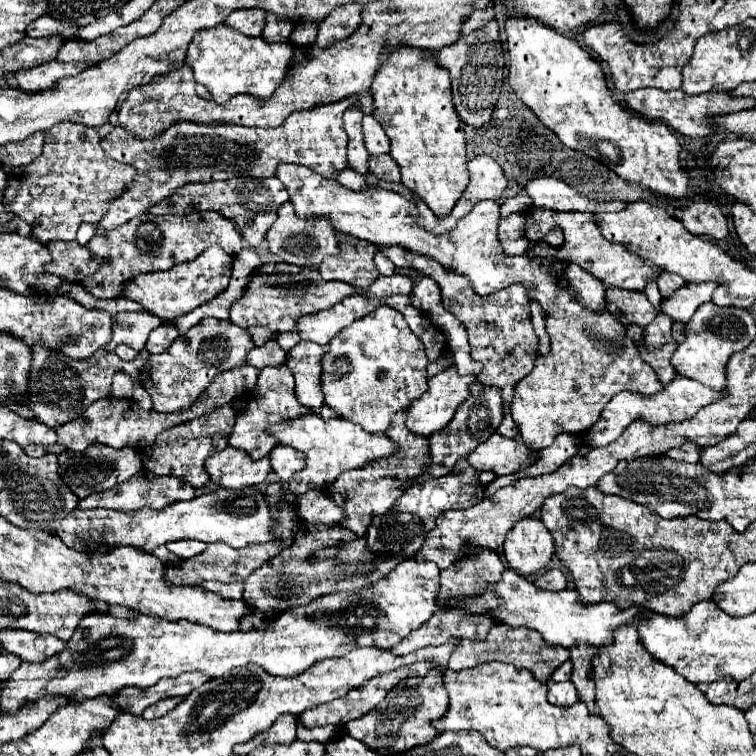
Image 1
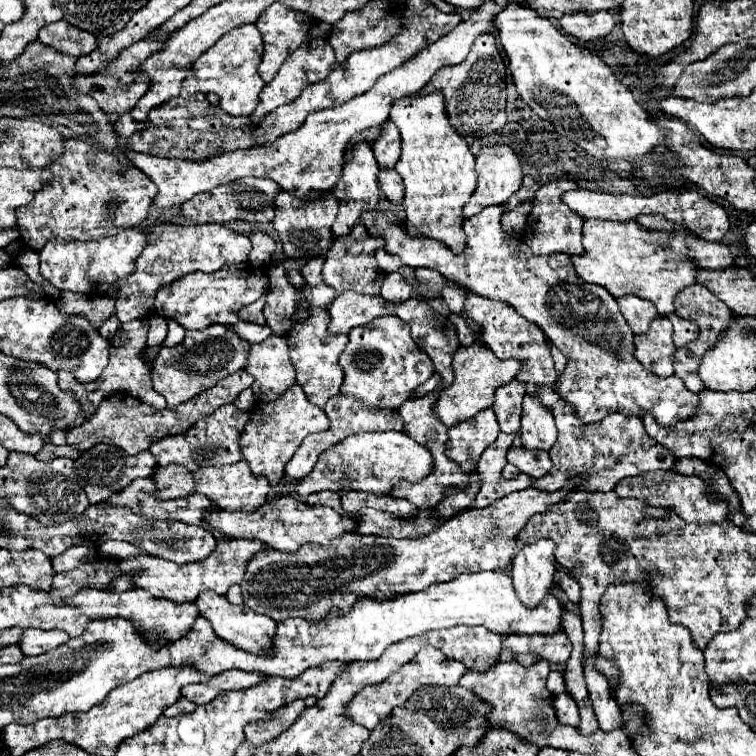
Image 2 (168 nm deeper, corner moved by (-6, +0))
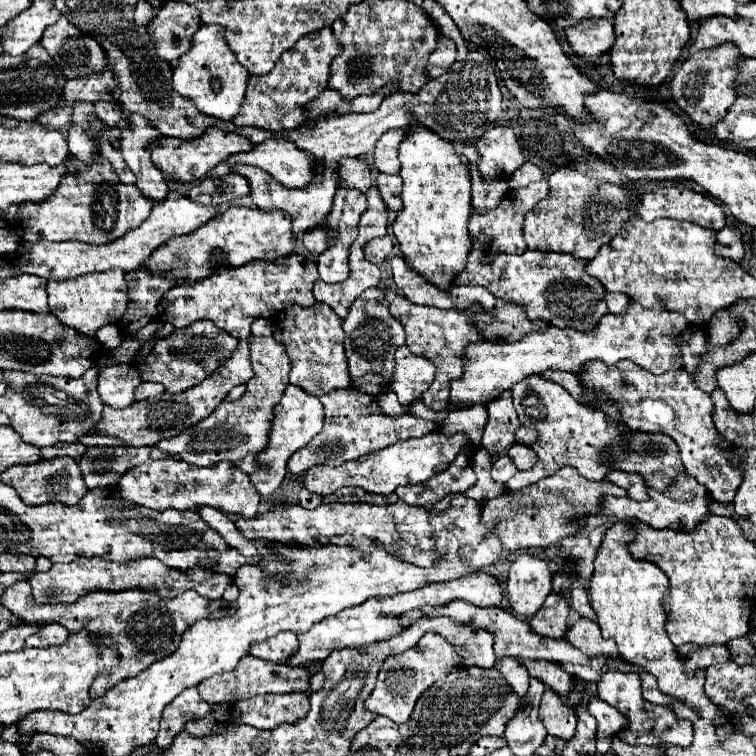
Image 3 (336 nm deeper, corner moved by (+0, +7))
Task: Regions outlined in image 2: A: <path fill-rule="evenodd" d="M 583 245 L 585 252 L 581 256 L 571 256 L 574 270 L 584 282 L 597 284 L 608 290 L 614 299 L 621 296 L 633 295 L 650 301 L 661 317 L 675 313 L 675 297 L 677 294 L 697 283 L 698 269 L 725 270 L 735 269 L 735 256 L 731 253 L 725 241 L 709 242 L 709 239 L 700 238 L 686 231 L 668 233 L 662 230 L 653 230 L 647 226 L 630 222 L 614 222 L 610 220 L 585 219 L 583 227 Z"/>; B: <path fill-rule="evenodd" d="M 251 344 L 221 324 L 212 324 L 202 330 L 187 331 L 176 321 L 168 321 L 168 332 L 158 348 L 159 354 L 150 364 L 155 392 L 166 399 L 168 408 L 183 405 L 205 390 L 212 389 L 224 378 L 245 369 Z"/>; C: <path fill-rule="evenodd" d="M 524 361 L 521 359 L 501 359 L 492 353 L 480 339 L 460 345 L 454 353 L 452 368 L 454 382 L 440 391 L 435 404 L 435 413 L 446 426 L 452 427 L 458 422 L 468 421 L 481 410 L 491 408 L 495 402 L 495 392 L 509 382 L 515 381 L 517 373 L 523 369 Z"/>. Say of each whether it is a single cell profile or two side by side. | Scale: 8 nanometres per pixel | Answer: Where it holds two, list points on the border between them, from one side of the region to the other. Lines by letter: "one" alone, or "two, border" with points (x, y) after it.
A: one
B: two, border (186, 330), (180, 343), (164, 346), (159, 352)
C: one

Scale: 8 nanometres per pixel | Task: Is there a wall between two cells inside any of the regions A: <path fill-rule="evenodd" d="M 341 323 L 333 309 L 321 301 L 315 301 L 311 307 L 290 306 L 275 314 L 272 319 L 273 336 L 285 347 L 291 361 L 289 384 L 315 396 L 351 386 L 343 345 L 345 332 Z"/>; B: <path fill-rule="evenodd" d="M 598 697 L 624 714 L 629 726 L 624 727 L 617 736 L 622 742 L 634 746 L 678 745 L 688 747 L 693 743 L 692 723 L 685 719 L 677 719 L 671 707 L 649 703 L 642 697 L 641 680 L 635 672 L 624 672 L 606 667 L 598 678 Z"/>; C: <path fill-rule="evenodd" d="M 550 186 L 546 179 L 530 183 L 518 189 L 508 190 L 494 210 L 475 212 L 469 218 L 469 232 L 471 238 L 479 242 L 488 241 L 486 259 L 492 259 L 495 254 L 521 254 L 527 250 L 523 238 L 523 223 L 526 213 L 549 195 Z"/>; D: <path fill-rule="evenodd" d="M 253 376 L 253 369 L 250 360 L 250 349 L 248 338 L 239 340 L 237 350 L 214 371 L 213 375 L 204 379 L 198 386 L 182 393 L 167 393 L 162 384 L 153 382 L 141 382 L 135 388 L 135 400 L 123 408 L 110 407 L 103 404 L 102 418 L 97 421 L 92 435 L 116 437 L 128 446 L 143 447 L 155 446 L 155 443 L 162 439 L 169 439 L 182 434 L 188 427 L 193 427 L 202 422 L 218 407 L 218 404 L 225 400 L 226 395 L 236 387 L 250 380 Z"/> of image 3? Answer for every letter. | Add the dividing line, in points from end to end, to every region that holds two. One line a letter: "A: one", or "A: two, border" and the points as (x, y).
A: one
B: one
C: one
D: two, border (165, 392), (161, 392), (155, 397), (135, 400)

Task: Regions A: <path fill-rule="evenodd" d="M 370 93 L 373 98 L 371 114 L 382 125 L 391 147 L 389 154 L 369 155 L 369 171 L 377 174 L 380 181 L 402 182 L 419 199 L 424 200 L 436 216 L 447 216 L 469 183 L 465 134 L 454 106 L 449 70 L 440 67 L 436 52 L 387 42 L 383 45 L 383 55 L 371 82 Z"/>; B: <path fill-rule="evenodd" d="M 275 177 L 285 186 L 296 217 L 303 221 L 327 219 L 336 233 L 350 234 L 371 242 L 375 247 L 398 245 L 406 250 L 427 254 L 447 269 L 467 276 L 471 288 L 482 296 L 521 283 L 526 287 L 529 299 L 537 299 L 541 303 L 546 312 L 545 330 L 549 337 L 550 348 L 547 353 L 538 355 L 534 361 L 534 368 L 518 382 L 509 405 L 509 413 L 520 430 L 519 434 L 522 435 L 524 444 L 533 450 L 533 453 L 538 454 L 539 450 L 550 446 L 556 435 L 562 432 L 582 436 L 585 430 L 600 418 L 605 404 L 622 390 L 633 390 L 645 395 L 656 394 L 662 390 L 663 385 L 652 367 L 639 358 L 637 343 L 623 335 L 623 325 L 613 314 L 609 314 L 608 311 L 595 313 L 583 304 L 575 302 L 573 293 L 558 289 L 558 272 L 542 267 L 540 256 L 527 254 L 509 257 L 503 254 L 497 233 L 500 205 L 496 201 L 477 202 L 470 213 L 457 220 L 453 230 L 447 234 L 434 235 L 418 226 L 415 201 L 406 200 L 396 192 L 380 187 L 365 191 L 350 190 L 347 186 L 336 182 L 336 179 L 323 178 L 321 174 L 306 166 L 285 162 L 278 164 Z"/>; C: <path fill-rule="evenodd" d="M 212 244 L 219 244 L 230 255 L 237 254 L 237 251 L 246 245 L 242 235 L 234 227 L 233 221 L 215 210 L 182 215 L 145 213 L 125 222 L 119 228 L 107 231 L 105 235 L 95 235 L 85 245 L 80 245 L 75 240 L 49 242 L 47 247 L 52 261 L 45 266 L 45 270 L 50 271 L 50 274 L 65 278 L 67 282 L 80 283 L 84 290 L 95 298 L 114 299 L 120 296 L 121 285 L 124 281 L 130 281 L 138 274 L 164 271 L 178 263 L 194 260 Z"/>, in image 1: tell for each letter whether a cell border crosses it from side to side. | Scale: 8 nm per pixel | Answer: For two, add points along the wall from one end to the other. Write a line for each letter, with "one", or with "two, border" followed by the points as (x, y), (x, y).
A: two, border (389, 155), (393, 157), (399, 167), (401, 181)
B: one
C: two, border (85, 244), (102, 260), (92, 273), (78, 282)

